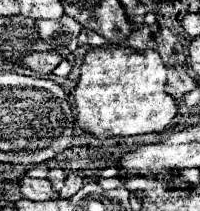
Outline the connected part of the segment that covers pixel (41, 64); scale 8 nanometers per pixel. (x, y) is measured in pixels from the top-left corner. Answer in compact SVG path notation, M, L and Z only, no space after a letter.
M46 51L46 53L30 53L30 55L22 57L20 61L22 61L24 67L28 67L28 69L40 73L40 75L48 75L58 67L62 57L58 53L48 53Z

